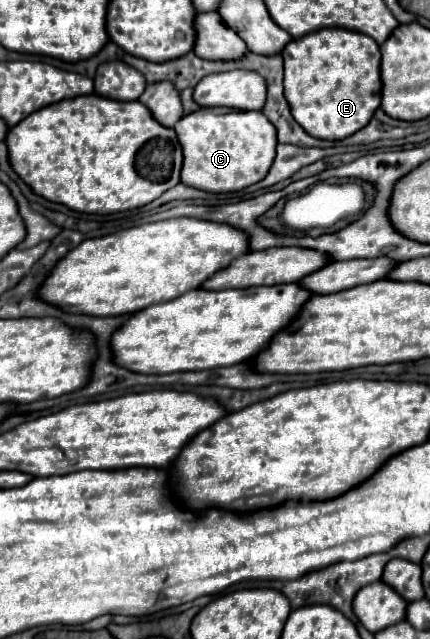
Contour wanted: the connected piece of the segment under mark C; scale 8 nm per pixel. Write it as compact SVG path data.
M199 109L185 115L175 125L177 139L183 149L181 183L209 193L241 191L267 175L275 159L275 127L259 115L259 111L237 109Z

